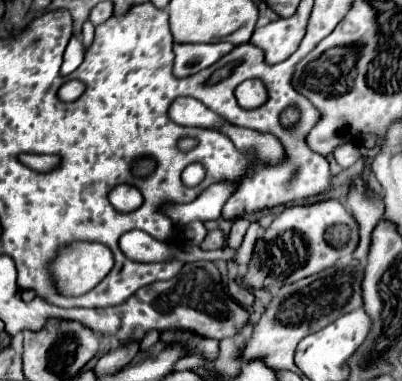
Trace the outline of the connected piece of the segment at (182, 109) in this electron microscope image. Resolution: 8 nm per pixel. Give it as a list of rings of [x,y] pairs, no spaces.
[[[179,97],[169,107],[169,117],[179,125],[217,125],[221,119],[213,115],[205,105],[191,97]]]

